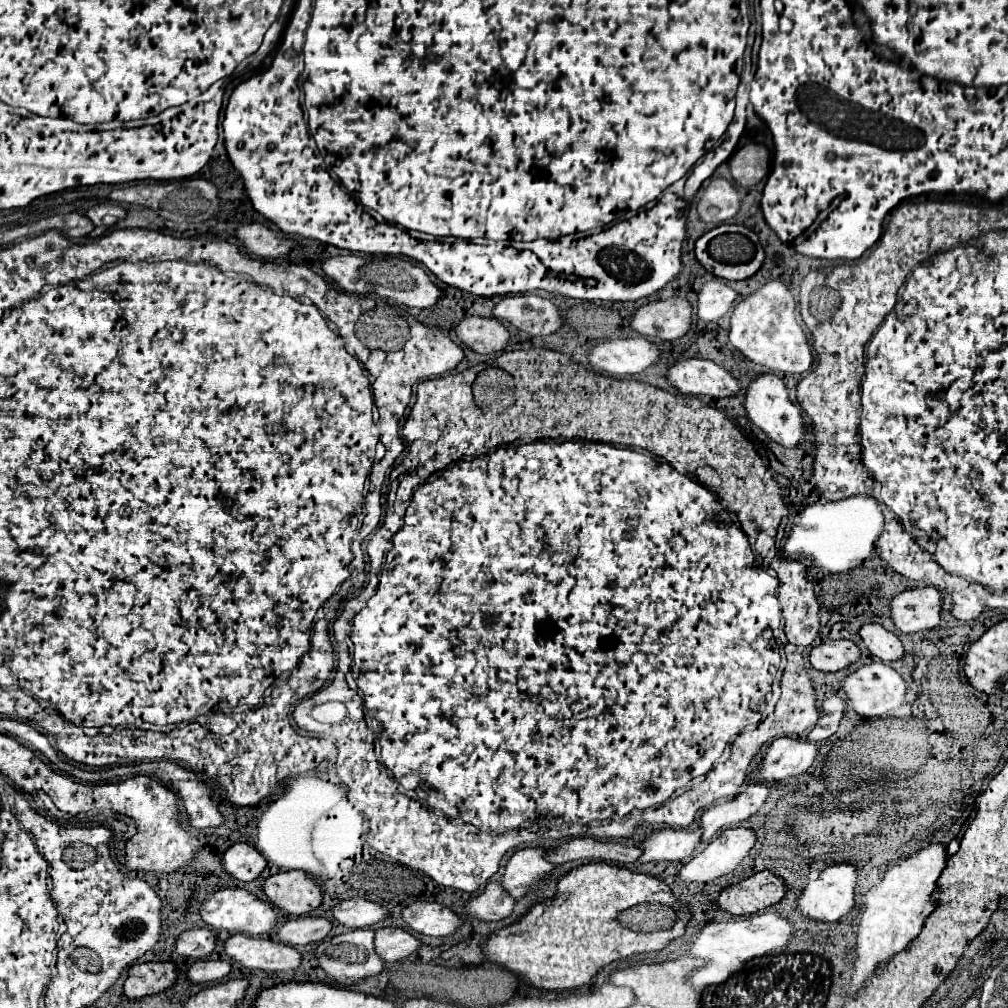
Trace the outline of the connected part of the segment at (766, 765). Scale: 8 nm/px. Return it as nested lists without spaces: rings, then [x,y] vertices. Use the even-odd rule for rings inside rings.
[[[775,738],[757,766],[757,778],[761,782],[777,782],[783,778],[797,776],[805,772],[817,756],[817,746],[813,742]]]

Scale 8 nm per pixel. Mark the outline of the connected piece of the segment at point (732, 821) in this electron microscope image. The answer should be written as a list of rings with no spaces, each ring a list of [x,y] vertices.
[[[749,784],[731,802],[705,810],[699,818],[701,840],[709,842],[713,838],[713,834],[719,832],[721,828],[735,826],[737,822],[747,820],[749,816],[757,814],[757,810],[767,800],[767,796],[769,796],[769,788],[765,784]]]

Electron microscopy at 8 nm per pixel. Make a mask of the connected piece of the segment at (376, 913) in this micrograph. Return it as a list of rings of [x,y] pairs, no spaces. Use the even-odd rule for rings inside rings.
[[[349,898],[333,908],[333,918],[347,928],[365,928],[385,920],[389,912],[365,898]]]

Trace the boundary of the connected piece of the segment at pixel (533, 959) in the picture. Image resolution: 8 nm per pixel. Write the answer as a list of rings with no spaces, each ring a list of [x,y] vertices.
[[[591,862],[577,866],[563,874],[557,882],[557,892],[555,898],[547,898],[543,902],[535,902],[525,916],[521,916],[517,922],[499,928],[489,934],[489,938],[481,944],[481,952],[485,960],[509,968],[513,974],[519,978],[527,980],[535,988],[543,990],[573,990],[579,986],[585,986],[593,980],[599,968],[607,966],[613,960],[627,958],[631,954],[641,954],[641,952],[651,952],[651,950],[661,950],[665,948],[673,938],[679,938],[683,934],[683,922],[675,924],[673,928],[661,930],[661,932],[633,932],[617,922],[617,912],[631,908],[635,904],[643,902],[657,902],[657,904],[675,904],[675,898],[669,890],[667,884],[663,884],[657,878],[645,876],[645,874],[635,874],[627,868],[611,866],[605,862]]]

